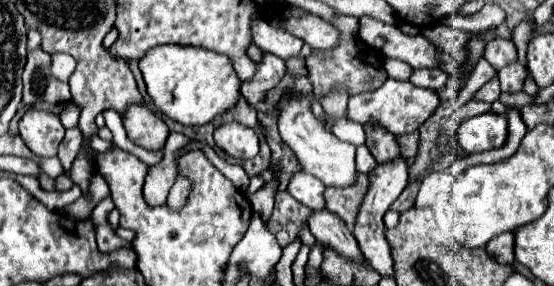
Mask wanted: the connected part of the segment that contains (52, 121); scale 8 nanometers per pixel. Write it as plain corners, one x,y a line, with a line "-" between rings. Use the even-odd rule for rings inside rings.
27,110
19,120
19,136
35,156
55,156
65,128
55,114

